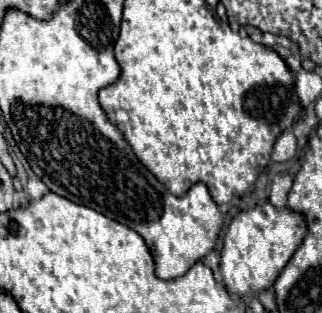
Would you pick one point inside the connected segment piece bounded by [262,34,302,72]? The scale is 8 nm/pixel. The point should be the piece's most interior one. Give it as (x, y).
(289, 50)

